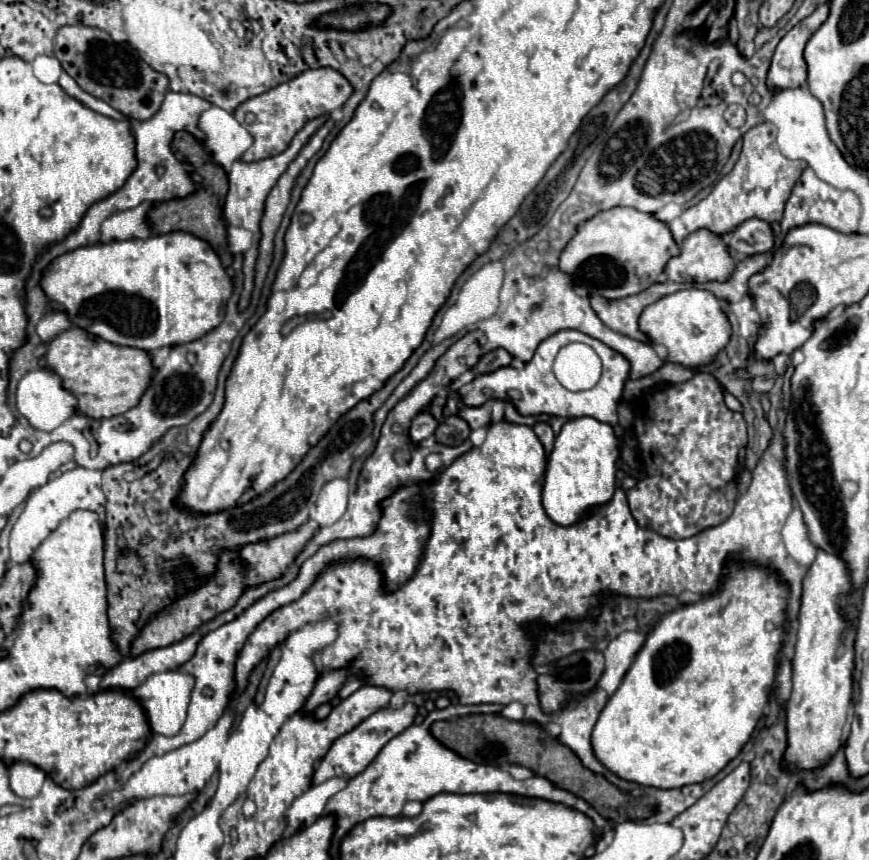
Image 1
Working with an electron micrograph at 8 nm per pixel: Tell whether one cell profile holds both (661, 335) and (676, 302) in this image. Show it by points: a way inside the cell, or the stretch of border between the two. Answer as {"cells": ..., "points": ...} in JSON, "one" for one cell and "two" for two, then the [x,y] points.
{"cells":"one","points":[[672,319]]}

